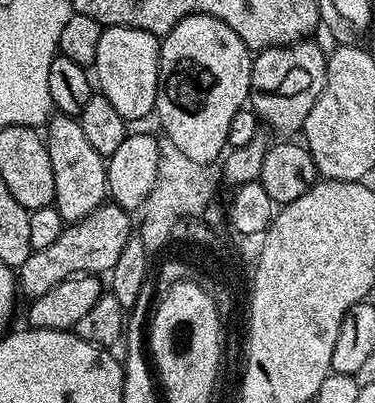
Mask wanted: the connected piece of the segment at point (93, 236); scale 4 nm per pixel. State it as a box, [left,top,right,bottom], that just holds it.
[17,204,133,299]

